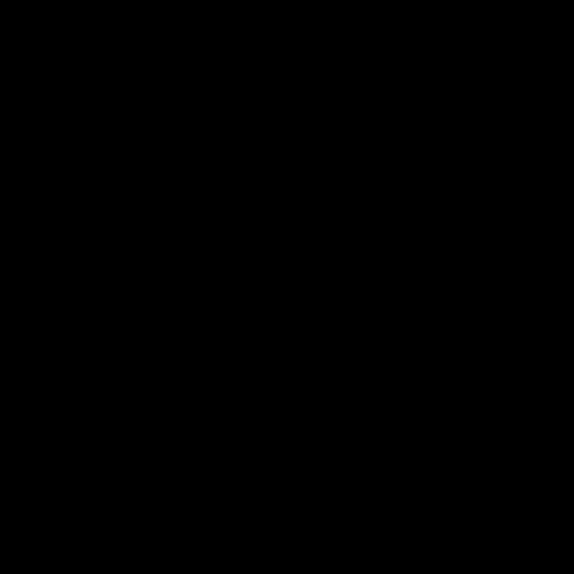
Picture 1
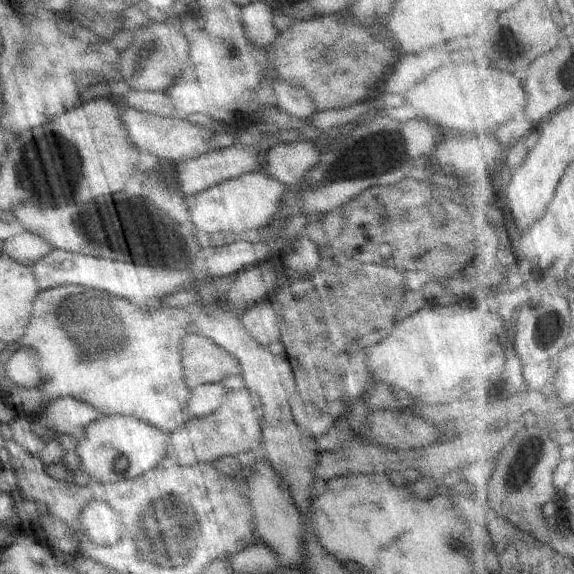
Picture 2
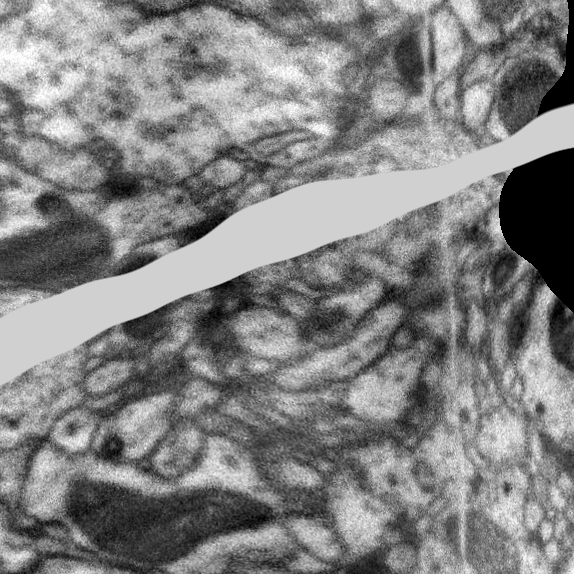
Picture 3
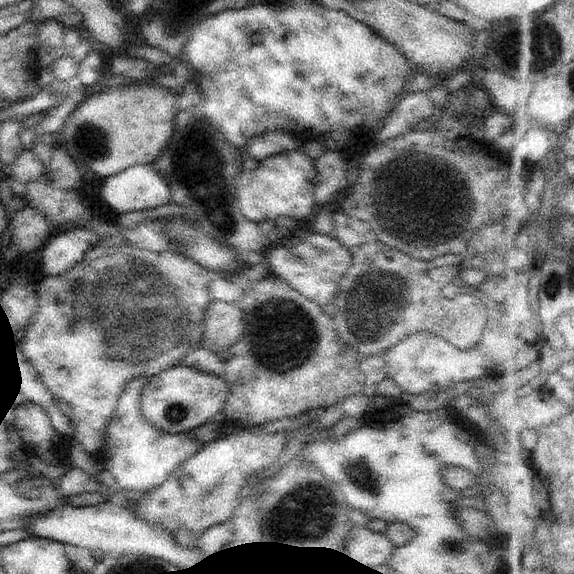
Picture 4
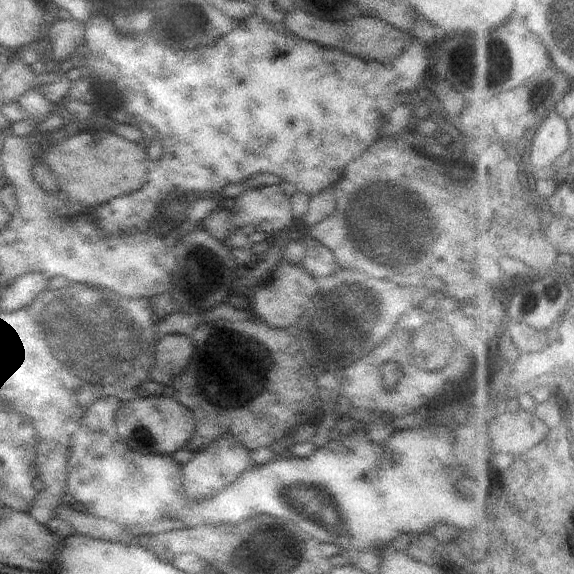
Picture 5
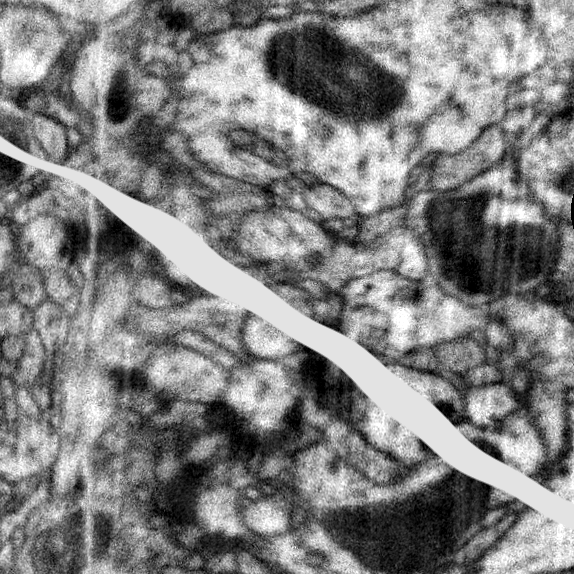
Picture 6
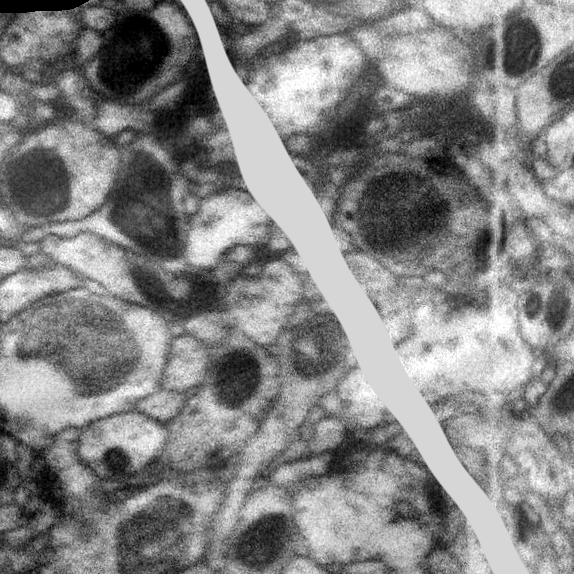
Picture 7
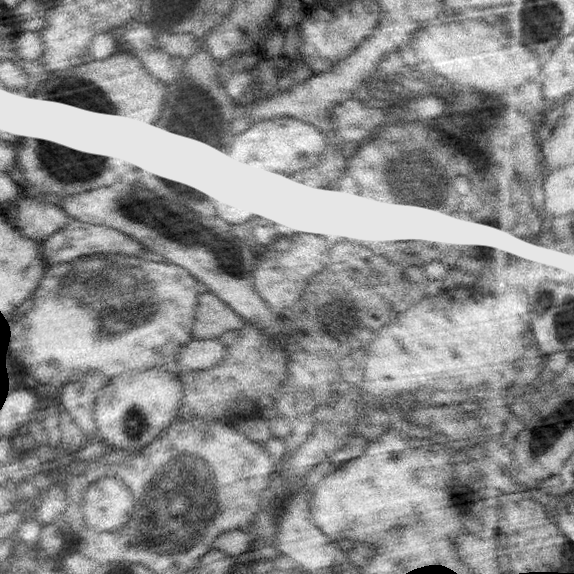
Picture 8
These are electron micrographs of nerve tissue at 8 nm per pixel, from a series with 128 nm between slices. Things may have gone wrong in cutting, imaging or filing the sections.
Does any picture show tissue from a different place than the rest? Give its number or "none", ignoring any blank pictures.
none

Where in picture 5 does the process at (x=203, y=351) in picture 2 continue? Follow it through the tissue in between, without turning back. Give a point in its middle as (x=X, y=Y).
(x=172, y=353)

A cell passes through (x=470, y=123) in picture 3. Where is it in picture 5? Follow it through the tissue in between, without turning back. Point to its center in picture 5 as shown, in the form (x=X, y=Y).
(x=554, y=136)

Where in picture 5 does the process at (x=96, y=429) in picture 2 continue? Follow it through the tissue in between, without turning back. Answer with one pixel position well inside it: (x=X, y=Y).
(x=152, y=425)

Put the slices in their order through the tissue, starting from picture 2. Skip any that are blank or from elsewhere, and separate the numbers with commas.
2, 8, 7, 4, 5, 3, 6

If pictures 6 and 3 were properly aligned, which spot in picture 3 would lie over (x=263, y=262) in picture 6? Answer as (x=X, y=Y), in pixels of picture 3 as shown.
(x=300, y=299)

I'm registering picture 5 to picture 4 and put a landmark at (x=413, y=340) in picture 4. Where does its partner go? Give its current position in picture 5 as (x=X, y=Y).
(x=376, y=365)

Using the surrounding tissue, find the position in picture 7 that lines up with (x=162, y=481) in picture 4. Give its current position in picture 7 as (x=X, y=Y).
(x=112, y=520)

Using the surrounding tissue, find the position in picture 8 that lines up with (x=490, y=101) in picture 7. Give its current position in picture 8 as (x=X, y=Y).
(x=505, y=78)

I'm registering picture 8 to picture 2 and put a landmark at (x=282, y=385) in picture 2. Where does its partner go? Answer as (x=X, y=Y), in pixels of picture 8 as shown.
(x=292, y=350)

